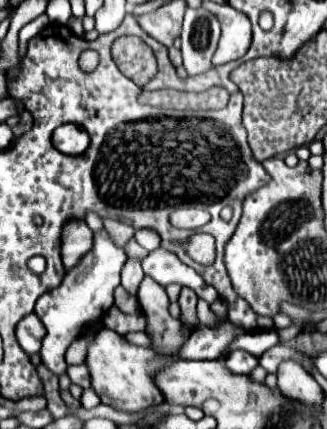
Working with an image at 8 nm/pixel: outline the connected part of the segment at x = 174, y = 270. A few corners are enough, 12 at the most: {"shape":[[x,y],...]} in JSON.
{"shape":[[157,247],[145,257],[145,275],[159,285],[187,285],[209,305],[219,299],[175,253]]}

